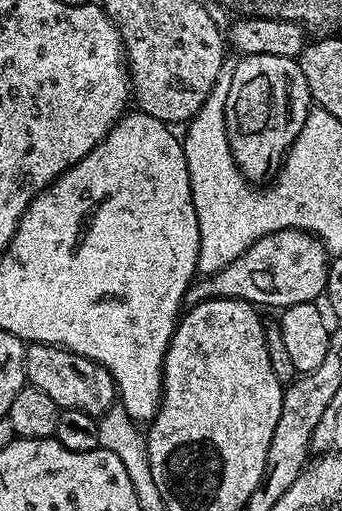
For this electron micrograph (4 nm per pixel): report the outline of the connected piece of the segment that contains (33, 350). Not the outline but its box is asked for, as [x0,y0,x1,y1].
[24,342,118,416]

